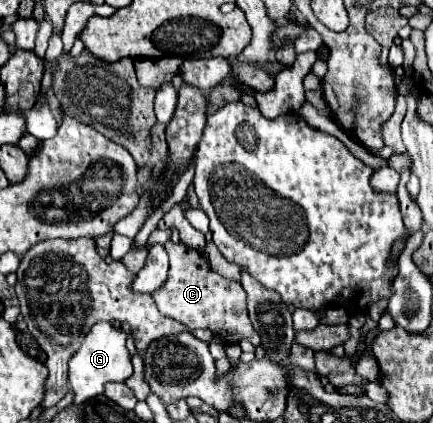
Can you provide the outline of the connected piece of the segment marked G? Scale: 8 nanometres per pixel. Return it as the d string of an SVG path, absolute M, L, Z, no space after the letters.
M96 323L88 331L82 347L70 359L68 381L76 393L74 403L84 403L84 401L104 393L106 383L126 381L132 375L132 363L130 363L130 351L126 347L126 339L128 339L128 335L110 323Z

